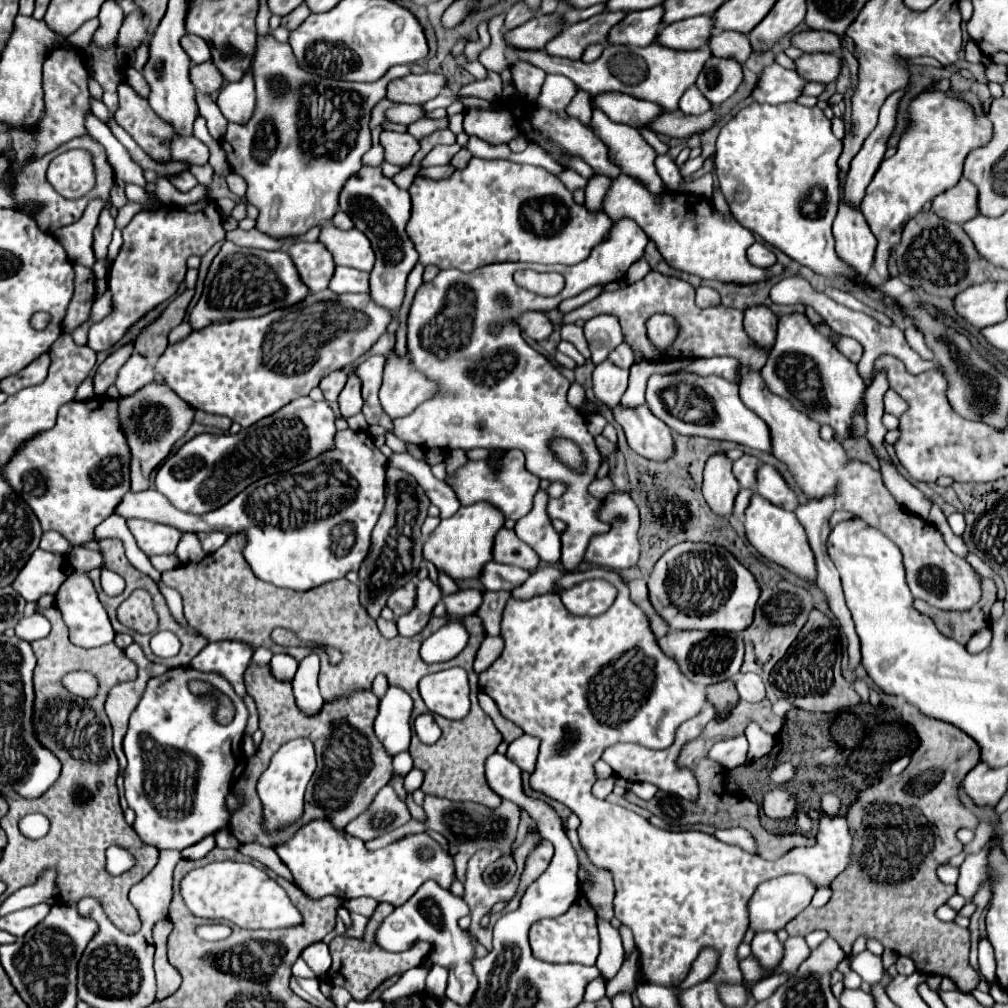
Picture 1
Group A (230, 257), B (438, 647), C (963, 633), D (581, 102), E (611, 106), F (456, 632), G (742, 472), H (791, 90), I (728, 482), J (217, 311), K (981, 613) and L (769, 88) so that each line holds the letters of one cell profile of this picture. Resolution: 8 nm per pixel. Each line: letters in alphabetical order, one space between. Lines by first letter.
A J
B F
C K
D
E
G
H L
I

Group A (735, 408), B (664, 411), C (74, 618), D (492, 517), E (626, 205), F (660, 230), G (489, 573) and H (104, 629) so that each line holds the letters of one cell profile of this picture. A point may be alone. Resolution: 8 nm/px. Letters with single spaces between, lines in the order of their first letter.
A B
C H
D
E F
G

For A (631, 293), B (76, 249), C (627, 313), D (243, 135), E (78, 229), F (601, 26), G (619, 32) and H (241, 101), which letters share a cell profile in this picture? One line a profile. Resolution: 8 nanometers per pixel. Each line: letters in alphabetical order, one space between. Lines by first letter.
A C
B E
D
F
G
H

